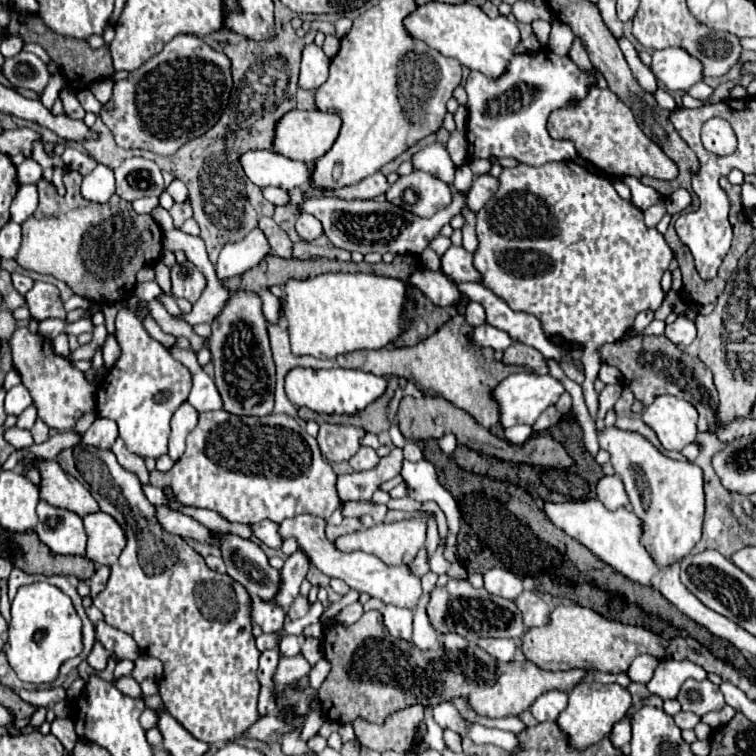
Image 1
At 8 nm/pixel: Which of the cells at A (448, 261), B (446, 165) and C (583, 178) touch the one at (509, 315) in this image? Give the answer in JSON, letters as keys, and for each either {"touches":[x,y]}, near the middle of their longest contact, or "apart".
{"A":{"touches":[470,281]},"B":"apart","C":{"touches":[517,310]}}

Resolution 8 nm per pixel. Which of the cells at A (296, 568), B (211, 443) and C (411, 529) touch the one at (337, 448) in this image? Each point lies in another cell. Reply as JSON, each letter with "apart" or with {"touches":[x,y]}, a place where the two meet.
{"A":"apart","B":{"touches":[322,453]},"C":"apart"}

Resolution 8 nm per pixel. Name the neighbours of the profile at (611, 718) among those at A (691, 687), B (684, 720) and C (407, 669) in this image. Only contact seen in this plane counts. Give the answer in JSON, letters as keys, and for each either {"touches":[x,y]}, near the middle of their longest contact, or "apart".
{"A":"apart","B":"apart","C":{"touches":[575,685]}}

